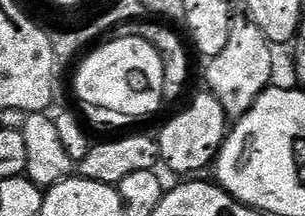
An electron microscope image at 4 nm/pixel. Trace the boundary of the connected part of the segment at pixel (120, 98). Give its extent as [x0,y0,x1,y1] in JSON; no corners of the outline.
[73,37,164,118]

